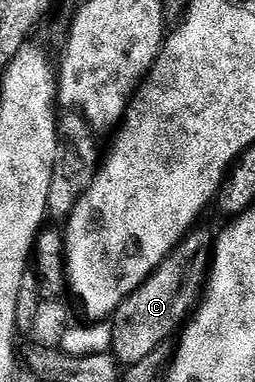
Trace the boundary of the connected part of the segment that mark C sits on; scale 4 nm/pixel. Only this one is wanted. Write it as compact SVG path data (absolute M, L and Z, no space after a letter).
M194 227L186 233L165 261L113 313L111 354L117 359L118 365L143 362L143 358L147 358L147 354L151 354L155 346L176 337L182 325L190 319L203 292L215 243L214 233L201 227Z

